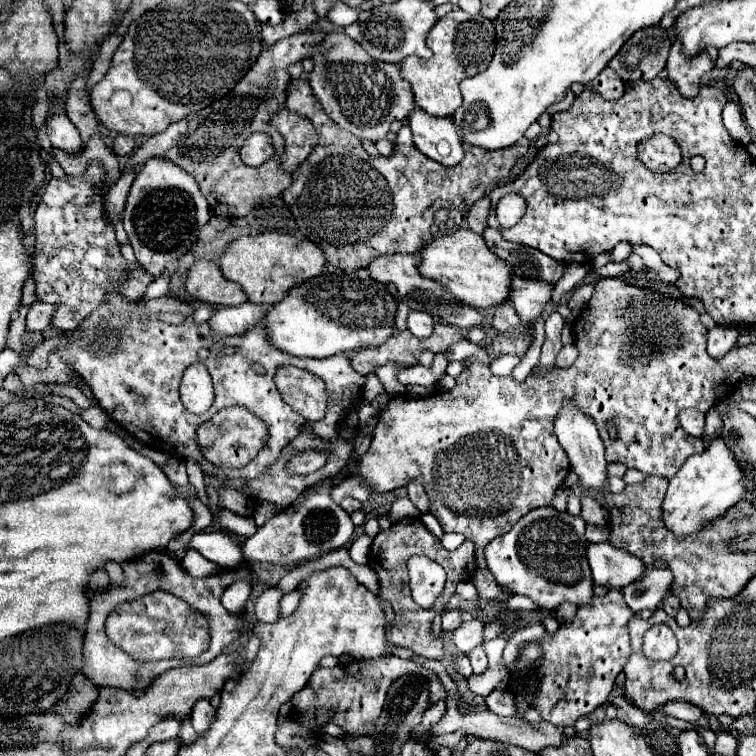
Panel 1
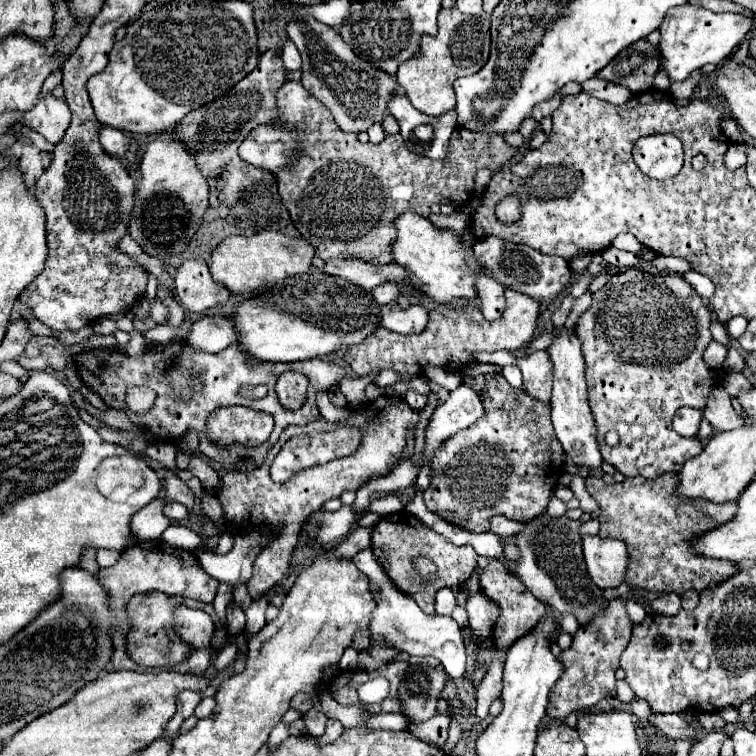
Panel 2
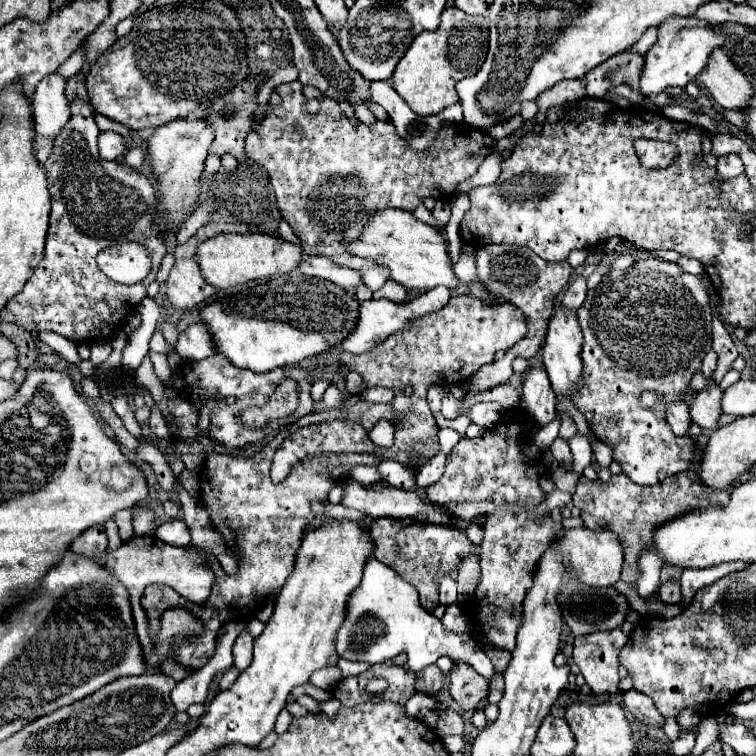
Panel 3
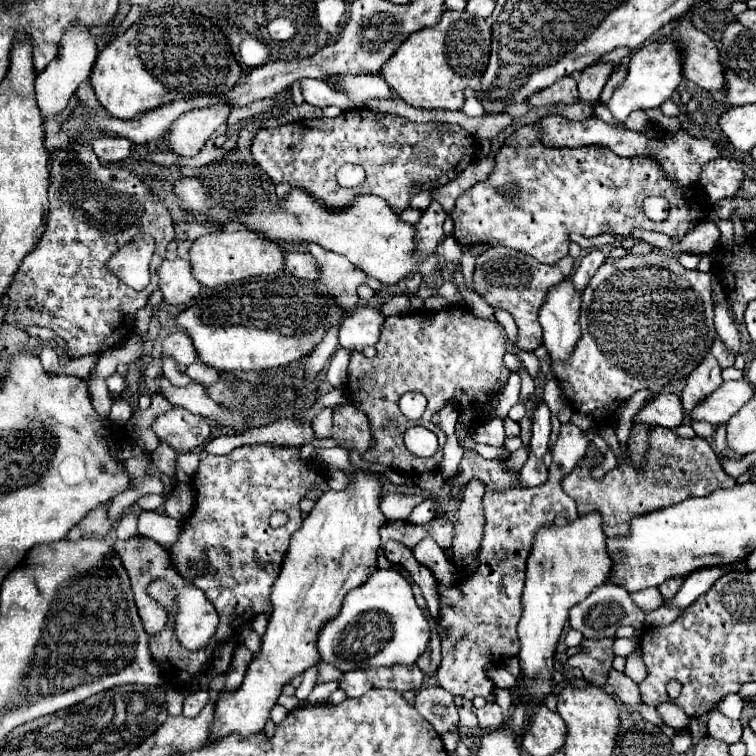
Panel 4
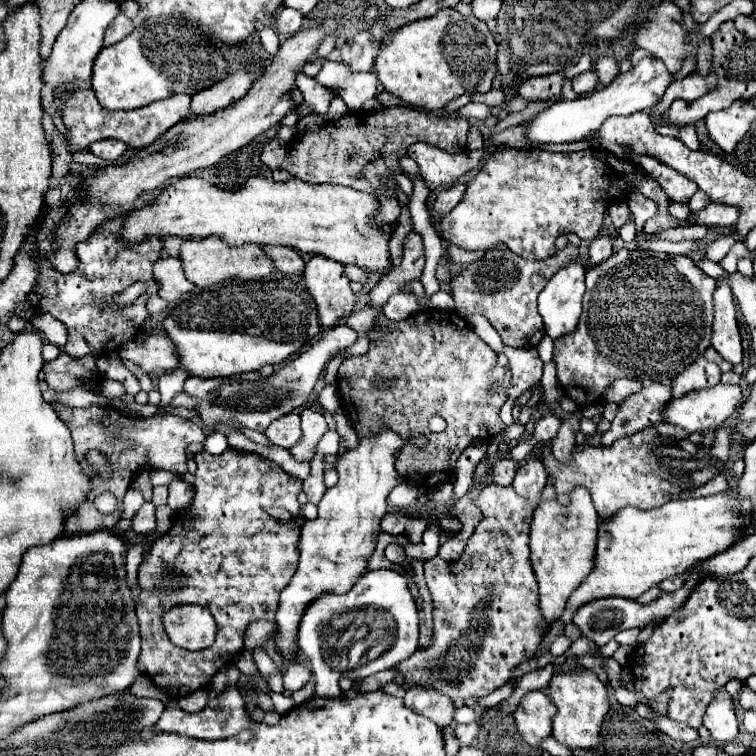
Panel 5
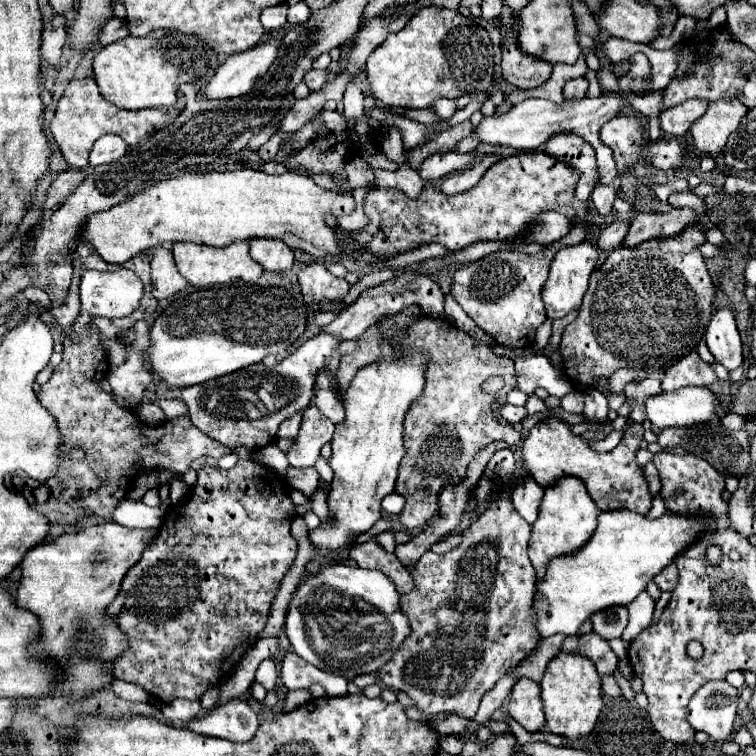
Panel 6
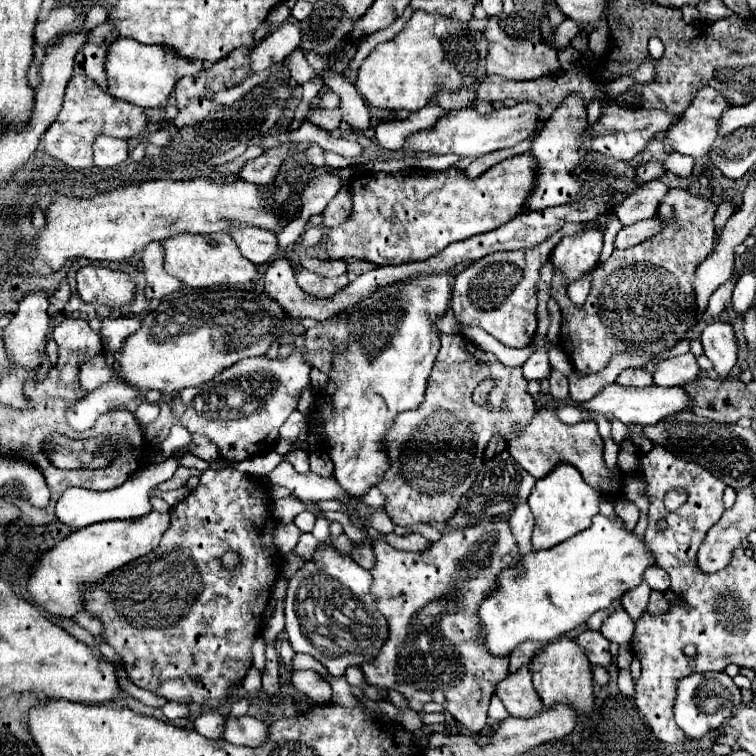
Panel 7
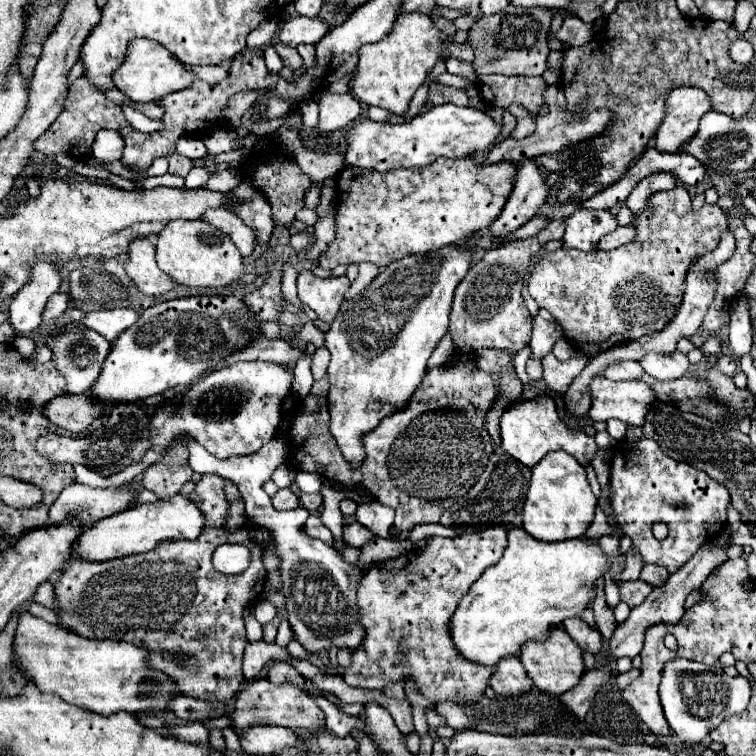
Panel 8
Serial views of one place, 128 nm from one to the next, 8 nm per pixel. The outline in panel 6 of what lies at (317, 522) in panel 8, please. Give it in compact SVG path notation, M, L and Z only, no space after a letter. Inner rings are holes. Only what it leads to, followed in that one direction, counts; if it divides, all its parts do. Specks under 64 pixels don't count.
M318 488L318 490L312 494L310 502L312 502L312 510L314 510L314 512L320 516L320 520L324 522L324 520L326 520L326 516L328 516L328 506L326 506L326 490L324 490L324 488Z

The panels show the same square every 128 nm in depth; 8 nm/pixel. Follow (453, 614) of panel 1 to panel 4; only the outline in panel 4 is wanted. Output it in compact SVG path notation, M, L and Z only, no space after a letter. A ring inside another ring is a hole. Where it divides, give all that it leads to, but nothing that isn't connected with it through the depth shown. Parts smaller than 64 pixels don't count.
M388 568L376 570L366 584L348 592L340 616L320 632L318 648L324 662L350 672L372 666L416 664L426 652L428 642L430 624L414 600L412 586L396 568ZM492 666L492 668L488 668L488 678L498 686L498 688L512 688L512 686L516 686L516 682L518 682L518 678L516 676L512 676L506 668L502 668L502 666Z

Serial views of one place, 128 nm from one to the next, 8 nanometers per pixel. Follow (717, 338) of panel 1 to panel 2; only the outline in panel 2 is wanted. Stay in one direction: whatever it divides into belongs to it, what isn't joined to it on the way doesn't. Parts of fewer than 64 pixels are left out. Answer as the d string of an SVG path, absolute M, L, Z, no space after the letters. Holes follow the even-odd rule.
M712 340L710 346L708 346L706 352L704 352L704 362L706 362L710 368L720 368L720 366L724 364L724 360L726 360L726 352L728 352L728 350L726 350L724 344Z

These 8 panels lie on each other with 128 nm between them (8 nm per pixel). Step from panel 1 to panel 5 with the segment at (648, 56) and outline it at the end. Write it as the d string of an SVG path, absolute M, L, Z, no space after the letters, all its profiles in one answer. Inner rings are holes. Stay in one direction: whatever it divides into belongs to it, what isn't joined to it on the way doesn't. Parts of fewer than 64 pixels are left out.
M588 70L588 72L582 72L572 78L572 88L579 96L595 91L598 84L600 84L600 80L598 80L596 70Z

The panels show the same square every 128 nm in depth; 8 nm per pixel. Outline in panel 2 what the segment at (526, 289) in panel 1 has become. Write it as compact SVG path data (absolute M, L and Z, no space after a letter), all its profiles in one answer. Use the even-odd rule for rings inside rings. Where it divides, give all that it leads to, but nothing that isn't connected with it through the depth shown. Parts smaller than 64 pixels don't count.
M506 288L506 302L508 306L504 310L504 316L494 322L484 320L478 308L470 308L470 312L466 312L466 310L448 310L444 306L438 306L436 310L430 312L430 322L422 334L404 336L404 334L396 334L386 328L380 328L368 340L348 348L344 354L344 360L358 376L366 376L374 370L384 370L384 368L418 374L420 366L424 370L426 364L462 370L464 366L468 366L468 362L472 362L474 352L520 350L532 340L536 320L540 314L540 302L510 288Z

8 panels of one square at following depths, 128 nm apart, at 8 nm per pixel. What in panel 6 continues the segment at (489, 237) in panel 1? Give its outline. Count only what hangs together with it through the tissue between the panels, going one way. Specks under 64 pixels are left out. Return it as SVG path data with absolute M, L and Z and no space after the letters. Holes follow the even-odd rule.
M578 224L570 230L568 236L550 244L546 250L538 252L536 256L528 256L528 254L516 252L516 250L492 252L476 262L470 262L470 264L462 266L460 270L456 270L450 292L456 298L456 302L464 308L464 312L486 334L490 334L498 344L502 344L506 348L514 348L514 344L516 344L516 350L530 348L530 346L534 346L536 328L546 320L540 292L548 278L550 262L554 260L554 256L560 248L580 244L588 232L590 232L590 226Z

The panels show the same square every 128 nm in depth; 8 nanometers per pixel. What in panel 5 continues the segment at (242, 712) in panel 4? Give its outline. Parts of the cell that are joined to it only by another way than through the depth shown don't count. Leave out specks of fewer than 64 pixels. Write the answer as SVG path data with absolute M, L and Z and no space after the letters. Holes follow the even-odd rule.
M382 430L376 436L362 438L360 446L354 450L348 450L336 460L336 470L338 470L338 484L322 496L318 502L318 516L314 520L306 520L300 530L300 542L298 542L298 552L300 552L300 562L296 568L296 574L292 576L290 584L280 592L280 604L276 612L276 652L286 658L286 660L296 660L298 658L298 626L300 620L306 612L306 608L318 600L324 594L346 594L352 590L352 584L368 572L368 556L374 552L376 546L376 536L380 532L380 520L388 514L388 494L402 482L398 480L398 472L394 468L396 462L396 452L404 440L396 436L392 430Z

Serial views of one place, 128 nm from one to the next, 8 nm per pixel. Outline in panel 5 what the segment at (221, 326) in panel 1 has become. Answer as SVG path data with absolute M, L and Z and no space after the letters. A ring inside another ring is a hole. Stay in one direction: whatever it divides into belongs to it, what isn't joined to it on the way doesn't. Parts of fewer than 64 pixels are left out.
M158 334L148 336L144 344L136 344L134 340L130 340L128 344L124 344L124 348L120 348L118 356L122 360L132 360L148 374L158 374L160 370L164 372L166 368L174 370L180 366L176 344L168 336L158 336Z

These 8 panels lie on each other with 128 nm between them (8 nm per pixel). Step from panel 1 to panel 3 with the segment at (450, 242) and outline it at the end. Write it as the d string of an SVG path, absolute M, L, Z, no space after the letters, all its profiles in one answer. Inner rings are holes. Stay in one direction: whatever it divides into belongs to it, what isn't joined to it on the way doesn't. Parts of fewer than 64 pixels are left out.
M386 208L376 212L374 218L364 228L360 240L346 244L346 248L356 256L384 264L390 270L390 278L394 282L412 290L426 292L436 286L446 286L452 290L460 284L460 280L452 272L452 260L448 256L446 240L440 234L440 230L416 220L414 214L408 210Z

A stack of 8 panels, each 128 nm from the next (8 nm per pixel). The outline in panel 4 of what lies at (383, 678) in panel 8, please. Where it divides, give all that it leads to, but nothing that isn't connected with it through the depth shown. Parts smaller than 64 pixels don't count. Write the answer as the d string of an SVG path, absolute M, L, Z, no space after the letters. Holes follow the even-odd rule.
M564 424L560 428L560 438L558 438L556 446L550 450L552 456L556 458L556 464L552 464L548 468L548 480L542 486L538 486L538 488L512 488L508 492L488 490L484 494L486 526L484 526L484 540L480 546L478 570L472 576L464 578L462 584L458 584L458 586L444 588L438 584L440 602L442 602L438 622L446 628L448 636L442 640L442 664L436 674L438 674L438 684L444 690L448 690L452 696L464 698L466 692L472 692L474 696L484 696L484 698L490 696L494 690L494 684L492 684L492 680L488 680L486 668L500 664L508 656L518 654L520 642L518 642L516 626L522 616L520 596L522 596L524 580L526 580L526 558L530 556L536 532L544 526L552 526L556 520L556 514L564 515L570 522L578 518L574 500L562 490L562 480L564 480L564 476L568 476L576 468L576 460L582 458L586 454L586 450L588 450L588 440L582 434L582 430L576 428L574 424Z

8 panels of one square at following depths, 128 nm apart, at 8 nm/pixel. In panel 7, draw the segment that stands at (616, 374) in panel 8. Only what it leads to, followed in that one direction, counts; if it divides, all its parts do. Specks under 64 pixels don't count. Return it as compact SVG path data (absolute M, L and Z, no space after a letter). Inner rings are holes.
M628 368L620 374L618 378L618 384L622 386L638 386L638 388L644 388L644 386L652 386L654 380L652 380L652 374L644 372L642 368Z

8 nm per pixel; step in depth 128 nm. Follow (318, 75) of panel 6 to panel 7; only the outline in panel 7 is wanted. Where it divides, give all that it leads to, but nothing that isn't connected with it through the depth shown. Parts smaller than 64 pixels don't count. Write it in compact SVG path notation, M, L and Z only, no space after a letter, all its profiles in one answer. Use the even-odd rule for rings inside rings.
M294 50L290 56L288 56L288 62L290 62L290 74L292 78L298 82L298 84L304 84L304 82L310 82L312 78L316 78L318 74L314 72L314 68L306 62L304 54L300 50Z

